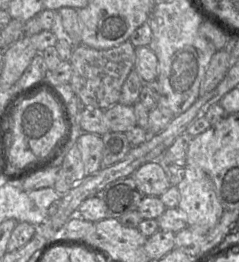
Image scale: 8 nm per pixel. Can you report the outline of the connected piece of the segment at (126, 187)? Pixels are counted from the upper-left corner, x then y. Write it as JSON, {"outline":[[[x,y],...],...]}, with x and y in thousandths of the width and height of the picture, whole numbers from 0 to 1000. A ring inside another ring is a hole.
{"outline":[[[552,672],[452,702],[406,748],[444,782],[448,832],[498,832],[552,802],[573,802],[603,752]]]}

